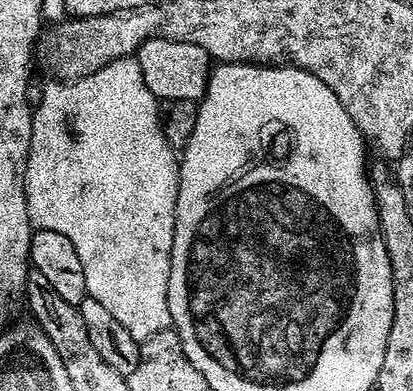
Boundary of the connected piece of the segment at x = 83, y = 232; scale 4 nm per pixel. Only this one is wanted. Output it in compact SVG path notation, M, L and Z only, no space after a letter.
M134 56L118 57L105 67L93 71L76 81L48 80L43 94L33 109L31 119L31 146L27 156L27 170L25 171L25 191L27 192L27 210L29 219L35 229L57 231L57 235L65 235L69 243L77 251L77 259L81 259L81 271L85 271L85 287L87 295L97 299L109 312L113 319L133 335L133 339L140 343L149 340L161 330L171 325L169 315L169 267L171 266L171 252L173 251L173 231L175 230L175 212L177 211L177 187L179 186L179 157L177 150L165 139L159 122L160 100L145 87L145 79L141 75L141 67Z

